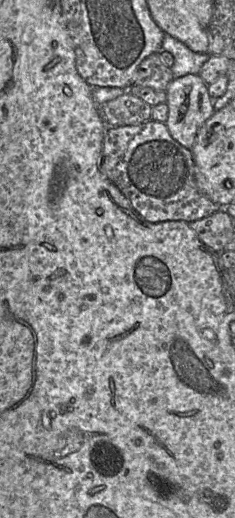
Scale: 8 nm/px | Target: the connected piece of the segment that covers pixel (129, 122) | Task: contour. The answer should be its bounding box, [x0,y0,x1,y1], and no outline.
[99,89,152,127]

